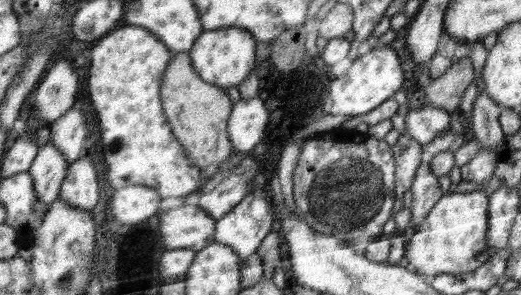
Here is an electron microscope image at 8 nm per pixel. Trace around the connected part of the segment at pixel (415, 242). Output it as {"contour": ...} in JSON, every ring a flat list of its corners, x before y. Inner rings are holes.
{"contour":[[482,190,457,192,443,195,425,220,414,230,408,241,406,256,407,269,411,272,422,271,427,275,437,276,439,273,467,273,482,267,493,256,494,250,487,242,490,230,490,193]]}

